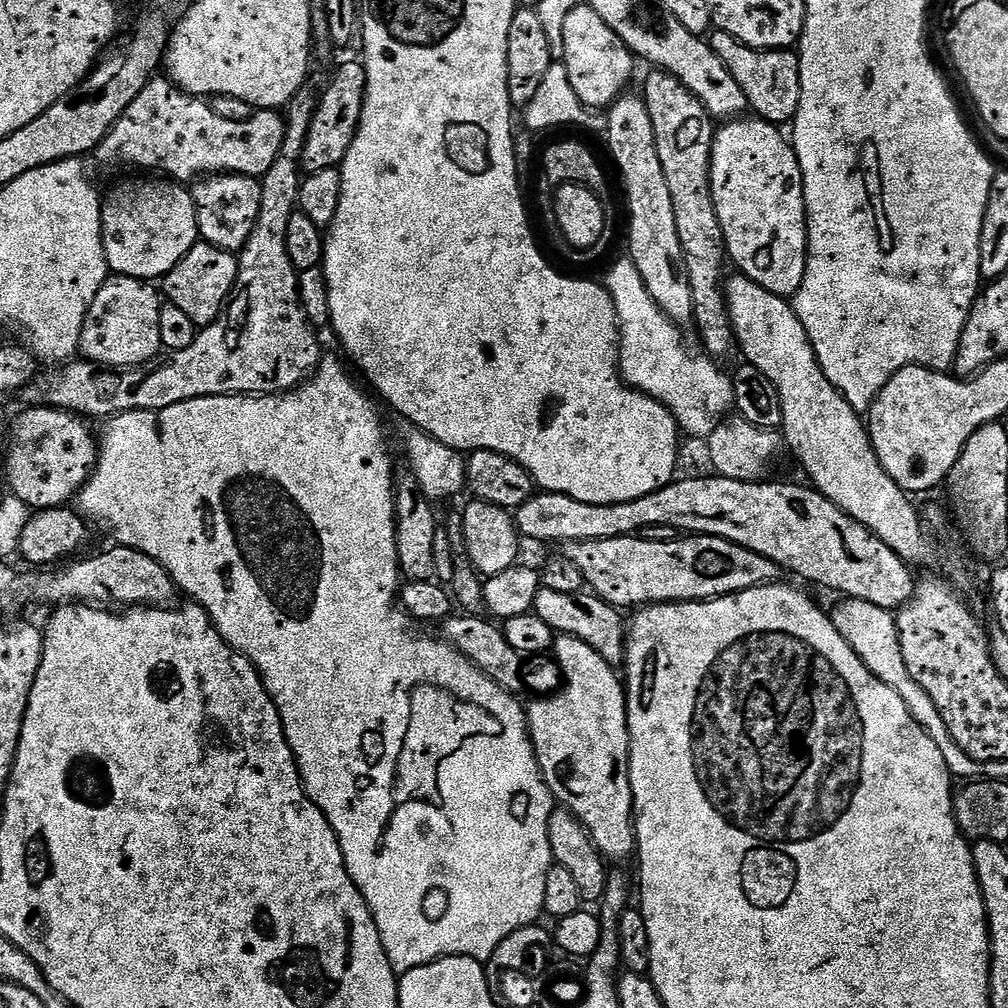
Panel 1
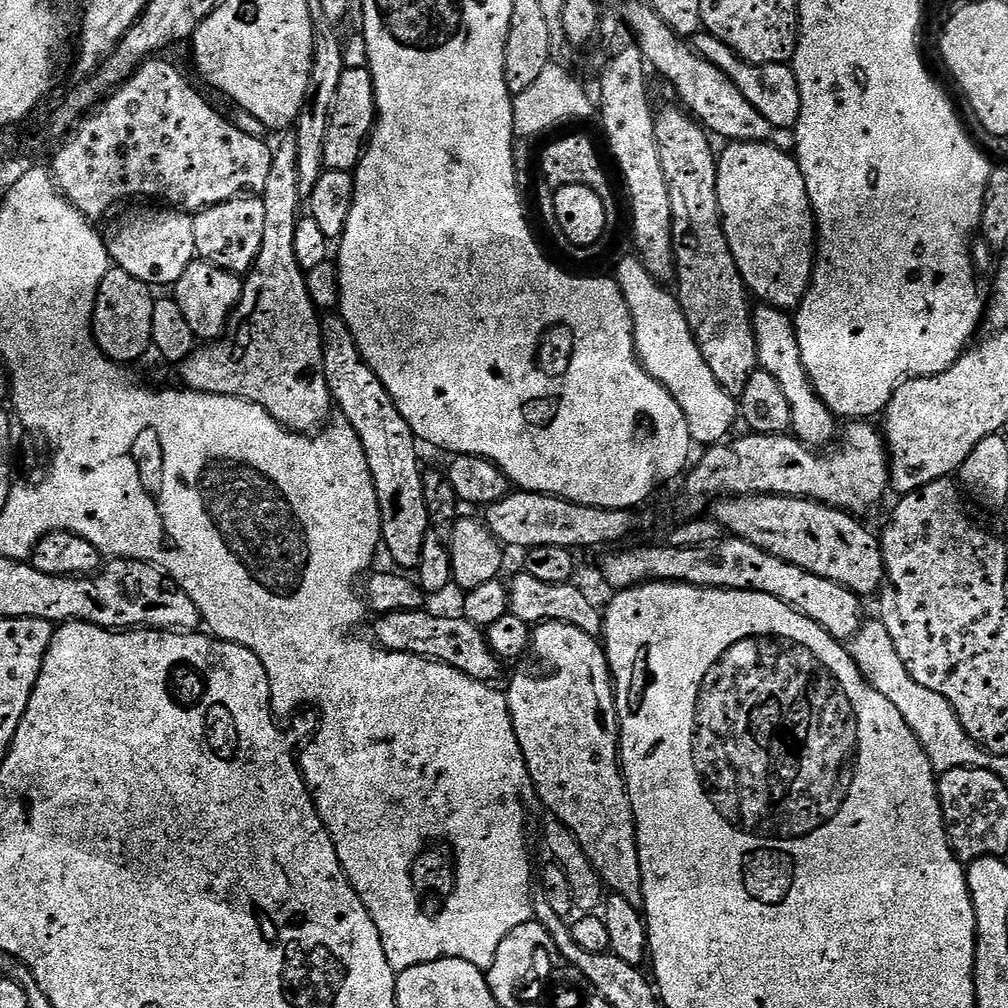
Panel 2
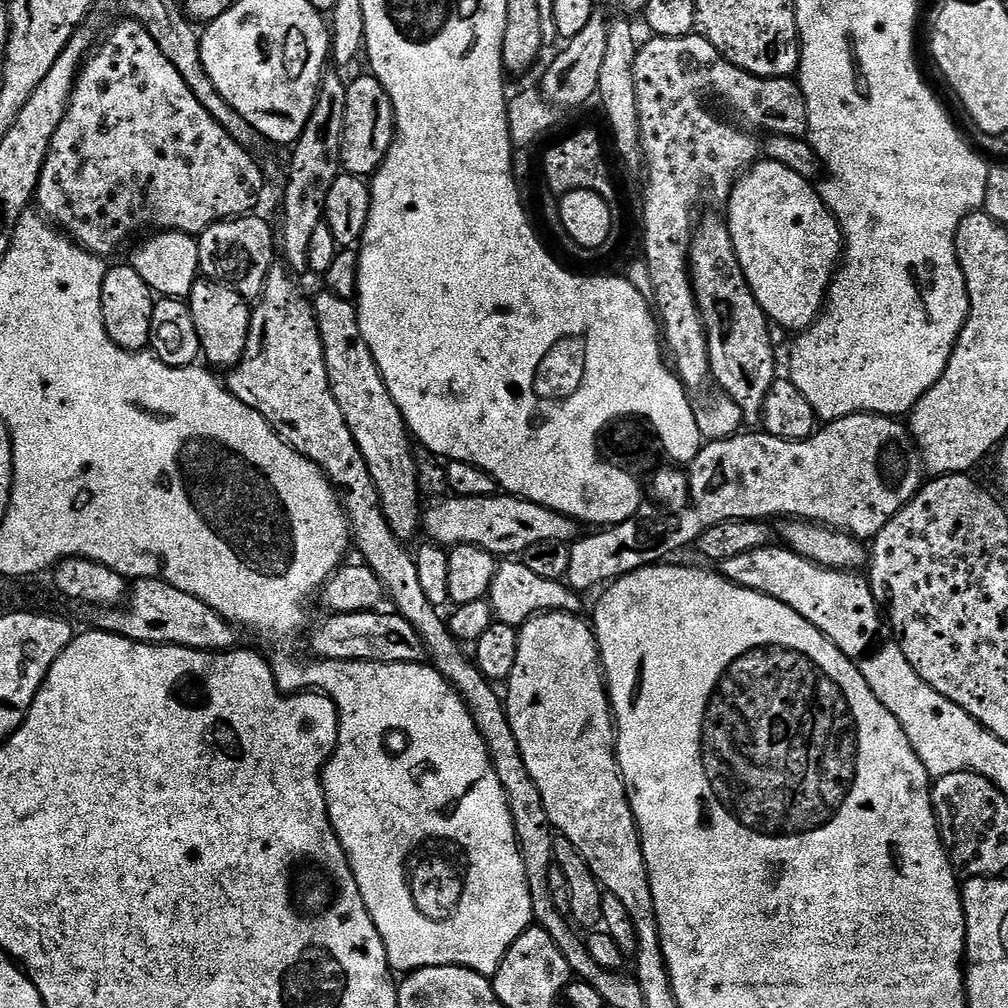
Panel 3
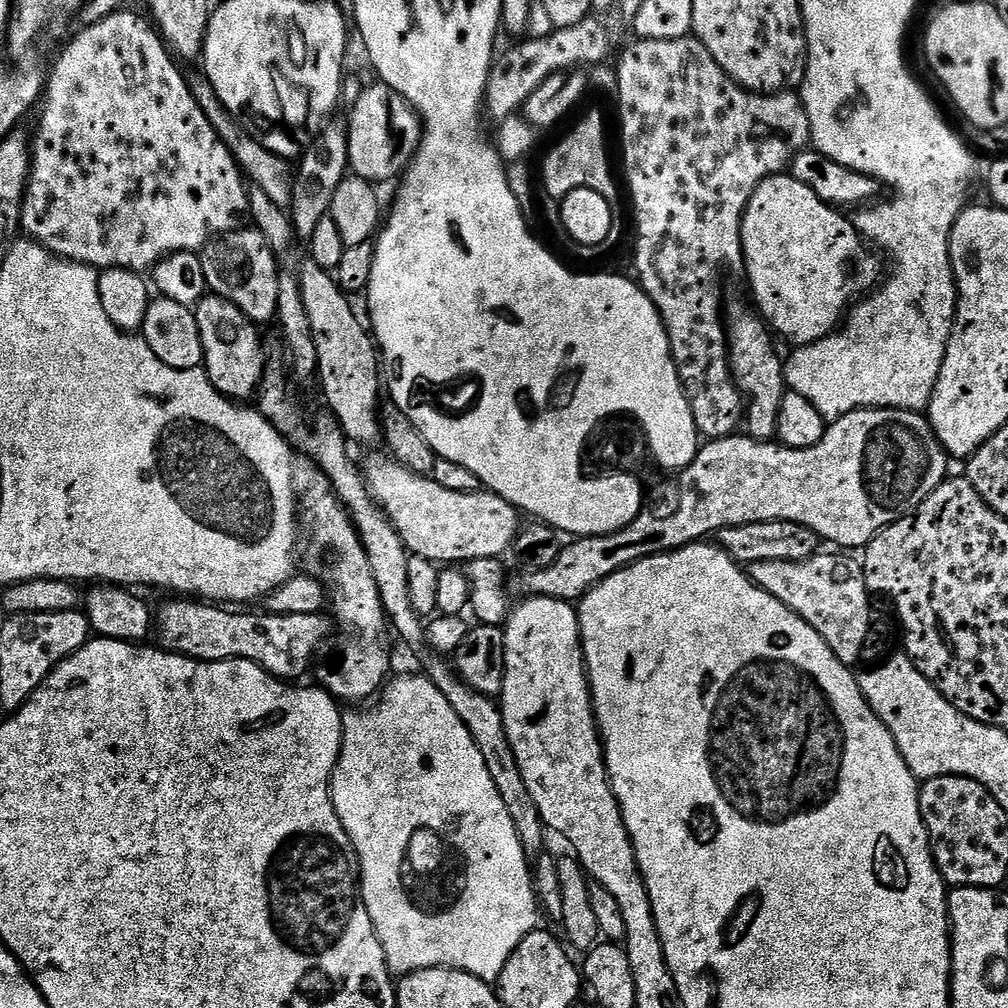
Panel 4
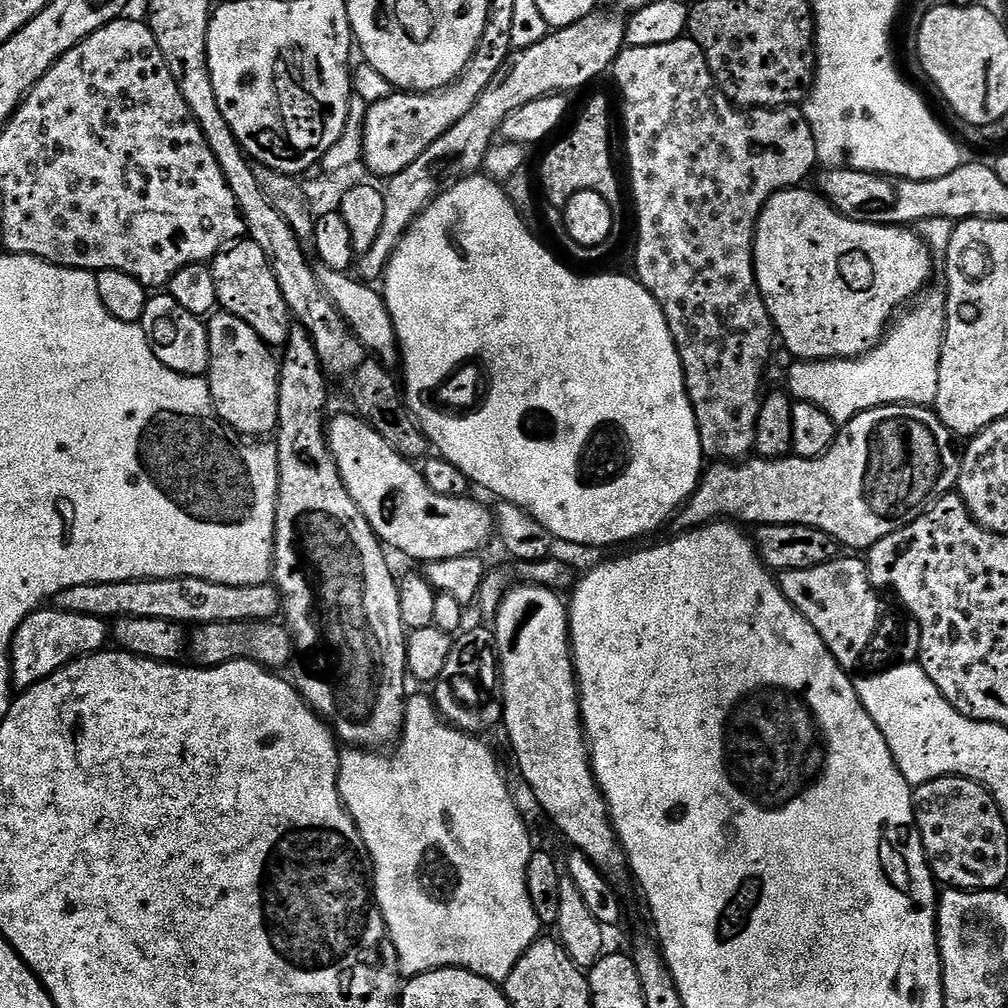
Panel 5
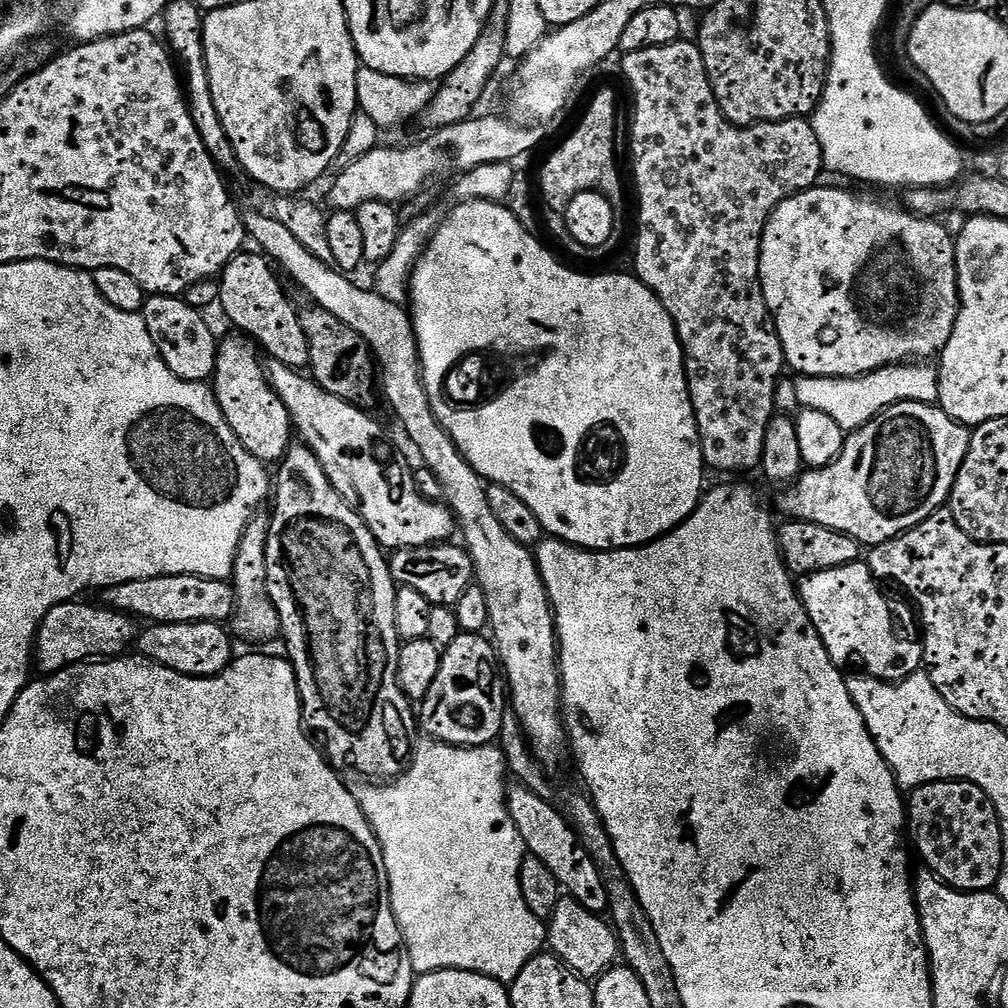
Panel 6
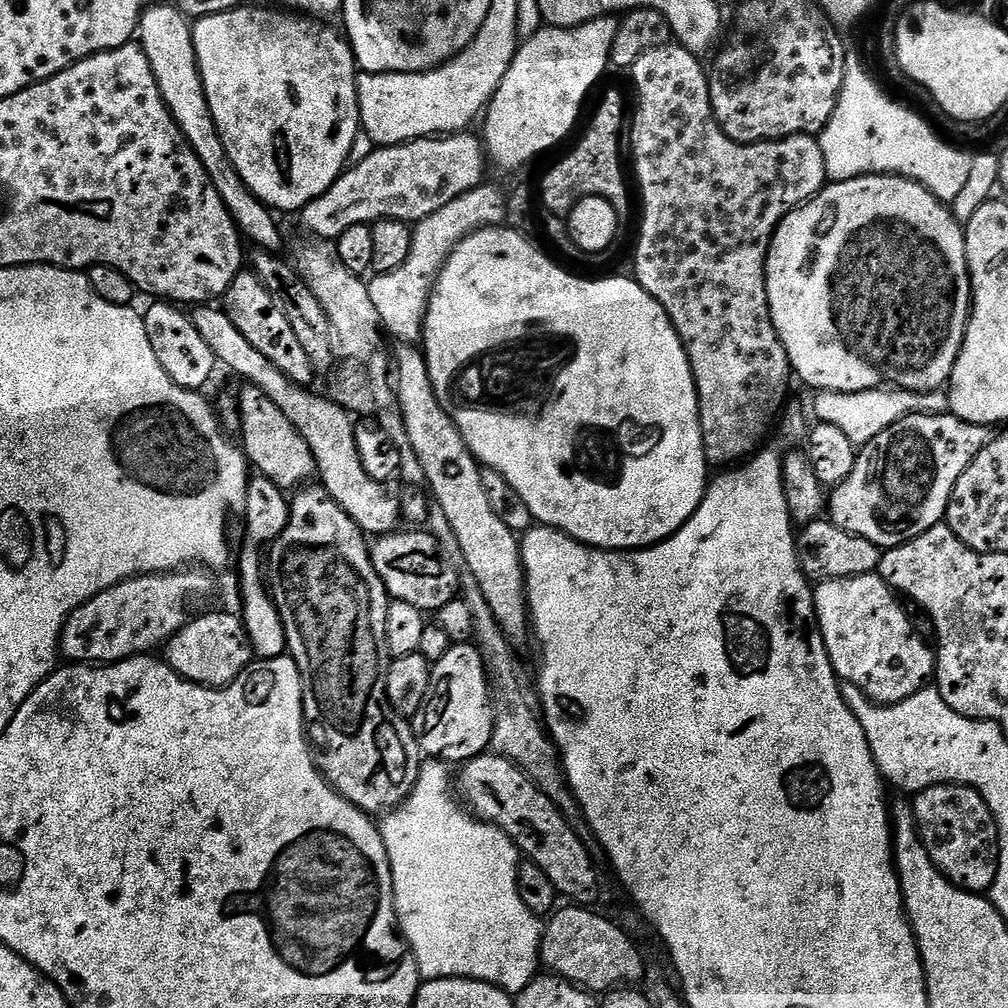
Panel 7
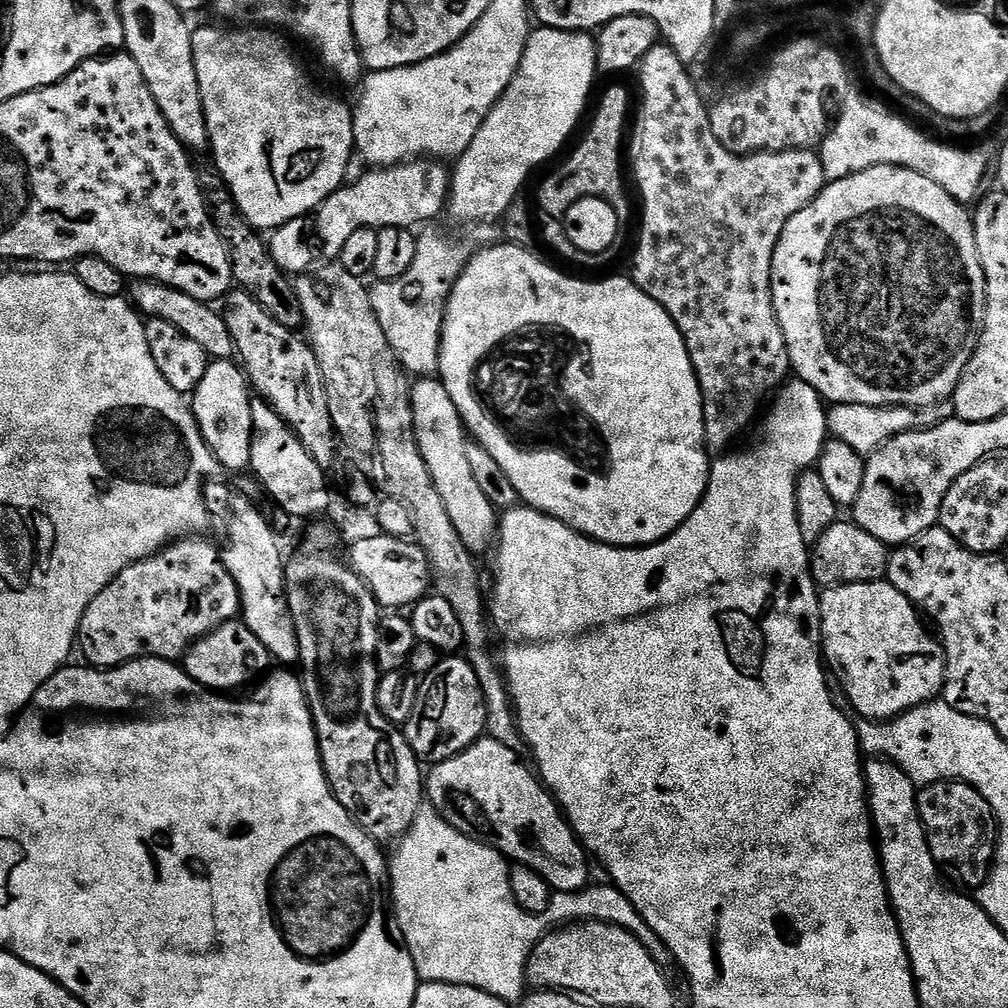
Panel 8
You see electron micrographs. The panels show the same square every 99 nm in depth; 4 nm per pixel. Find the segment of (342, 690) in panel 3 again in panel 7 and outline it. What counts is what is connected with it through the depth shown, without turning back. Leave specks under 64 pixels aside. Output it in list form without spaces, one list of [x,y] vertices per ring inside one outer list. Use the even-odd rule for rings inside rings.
[[[435,758],[425,759],[421,763],[420,773],[416,779],[416,785],[412,787],[412,793],[397,808],[391,809],[383,817],[384,824],[382,820],[379,825],[386,846],[386,854],[390,858],[392,867],[392,889],[396,899],[398,928],[404,939],[407,940],[408,947],[414,954],[416,965],[424,980],[445,980],[451,976],[461,976],[463,980],[481,980],[487,984],[495,984],[506,993],[519,994],[538,975],[540,937],[542,935],[541,917],[535,916],[518,894],[518,870],[522,863],[522,853],[515,842],[499,826],[487,819],[477,818],[467,807],[462,806],[461,801],[454,795],[454,780],[451,775],[448,777],[448,768],[447,763]]]

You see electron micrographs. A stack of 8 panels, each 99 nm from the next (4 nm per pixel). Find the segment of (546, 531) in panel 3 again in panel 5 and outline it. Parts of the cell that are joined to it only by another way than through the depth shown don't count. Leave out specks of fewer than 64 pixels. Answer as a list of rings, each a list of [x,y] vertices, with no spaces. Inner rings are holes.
[[[356,414],[336,416],[333,420],[331,417],[326,431],[328,448],[332,452],[334,462],[338,466],[338,474],[350,498],[354,498],[358,510],[362,510],[368,525],[389,549],[397,548],[402,555],[409,556],[412,560],[431,562],[471,556],[479,553],[481,551],[479,548],[486,547],[488,539],[493,539],[494,516],[489,509],[487,512],[478,501],[468,496],[450,498],[442,494],[434,494],[434,490],[426,486],[423,471],[411,459],[392,448],[392,444],[386,442],[382,434],[376,433],[360,416]]]

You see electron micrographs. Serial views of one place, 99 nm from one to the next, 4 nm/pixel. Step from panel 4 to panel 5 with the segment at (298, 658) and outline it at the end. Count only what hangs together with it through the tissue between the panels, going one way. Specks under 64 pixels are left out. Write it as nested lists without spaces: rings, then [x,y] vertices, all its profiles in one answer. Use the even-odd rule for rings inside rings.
[[[270,620],[214,622],[193,627],[190,632],[190,656],[191,652],[196,659],[193,661],[200,666],[225,664],[231,660],[253,660],[269,670],[284,670],[294,659],[291,631],[283,623]]]

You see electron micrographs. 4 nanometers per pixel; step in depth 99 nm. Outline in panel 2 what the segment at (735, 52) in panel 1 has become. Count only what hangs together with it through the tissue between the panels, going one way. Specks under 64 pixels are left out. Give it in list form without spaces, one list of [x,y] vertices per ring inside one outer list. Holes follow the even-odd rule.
[[[707,34],[697,35],[694,47],[705,60],[718,66],[733,80],[738,90],[742,90],[744,97],[752,103],[754,110],[762,114],[762,118],[769,120],[775,128],[795,129],[802,110],[802,98],[795,71],[788,64],[749,64],[730,46]]]

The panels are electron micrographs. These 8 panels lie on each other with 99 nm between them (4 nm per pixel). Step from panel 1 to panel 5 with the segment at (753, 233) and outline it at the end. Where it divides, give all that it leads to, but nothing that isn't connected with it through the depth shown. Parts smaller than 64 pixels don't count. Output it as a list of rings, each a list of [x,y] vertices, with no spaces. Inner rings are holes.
[[[797,186],[786,188],[783,192],[774,194],[766,202],[762,214],[756,223],[756,241],[754,242],[754,266],[756,267],[756,281],[760,287],[762,298],[766,302],[766,310],[770,314],[778,340],[788,347],[788,352],[797,361],[806,360],[851,360],[854,356],[864,356],[884,339],[894,317],[909,302],[916,299],[921,292],[929,287],[928,279],[932,276],[933,253],[924,239],[911,227],[895,224],[867,224],[846,218],[820,195],[819,191],[807,192],[807,187]]]

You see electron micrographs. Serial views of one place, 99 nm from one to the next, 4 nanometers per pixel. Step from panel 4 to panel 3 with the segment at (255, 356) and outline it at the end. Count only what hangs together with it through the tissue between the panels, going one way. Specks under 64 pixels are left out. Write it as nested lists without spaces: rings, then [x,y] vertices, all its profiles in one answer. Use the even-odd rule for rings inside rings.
[[[200,278],[186,297],[186,303],[198,330],[203,359],[208,359],[209,365],[217,364],[218,367],[224,368],[223,370],[234,366],[244,353],[248,341],[248,327],[252,317],[249,301],[242,299],[229,284]]]

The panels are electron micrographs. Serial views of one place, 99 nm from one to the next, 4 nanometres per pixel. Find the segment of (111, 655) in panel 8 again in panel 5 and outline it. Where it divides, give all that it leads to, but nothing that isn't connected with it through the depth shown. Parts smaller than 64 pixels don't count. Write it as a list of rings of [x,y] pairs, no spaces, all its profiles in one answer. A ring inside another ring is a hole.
[[[41,607],[20,623],[12,639],[12,687],[16,690],[32,688],[72,660],[101,651],[109,640],[109,625],[97,616]]]

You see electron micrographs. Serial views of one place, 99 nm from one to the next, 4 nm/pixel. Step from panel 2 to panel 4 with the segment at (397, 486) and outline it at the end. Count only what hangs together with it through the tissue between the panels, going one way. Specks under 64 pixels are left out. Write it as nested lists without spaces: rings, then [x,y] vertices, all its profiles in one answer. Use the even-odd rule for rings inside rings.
[[[310,258],[298,268],[302,302],[310,318],[314,346],[318,350],[318,385],[324,391],[327,411],[336,417],[349,441],[380,444],[380,410],[382,398],[382,365],[378,349],[365,321],[356,317],[349,293],[343,292],[333,273],[320,268]]]

